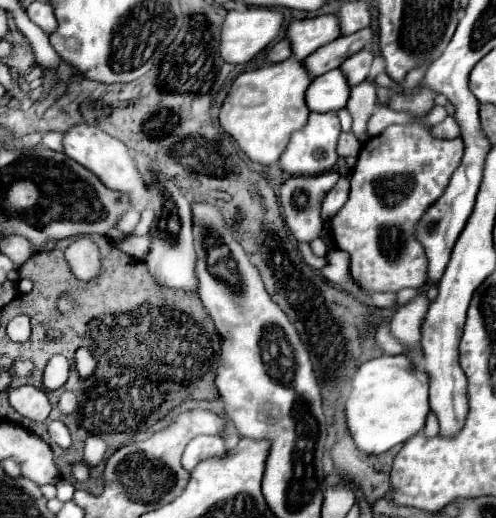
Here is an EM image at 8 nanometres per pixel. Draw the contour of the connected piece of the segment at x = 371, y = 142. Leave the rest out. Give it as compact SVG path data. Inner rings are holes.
M422 123L390 125L384 133L370 137L358 155L358 163L352 173L352 191L346 205L330 219L330 235L336 249L350 255L350 275L358 279L358 285L366 293L384 293L404 287L422 287L426 281L426 253L420 241L414 237L414 225L422 219L424 211L438 201L438 195L446 191L446 185L460 165L464 155L462 139L436 139L430 135L430 127Z

